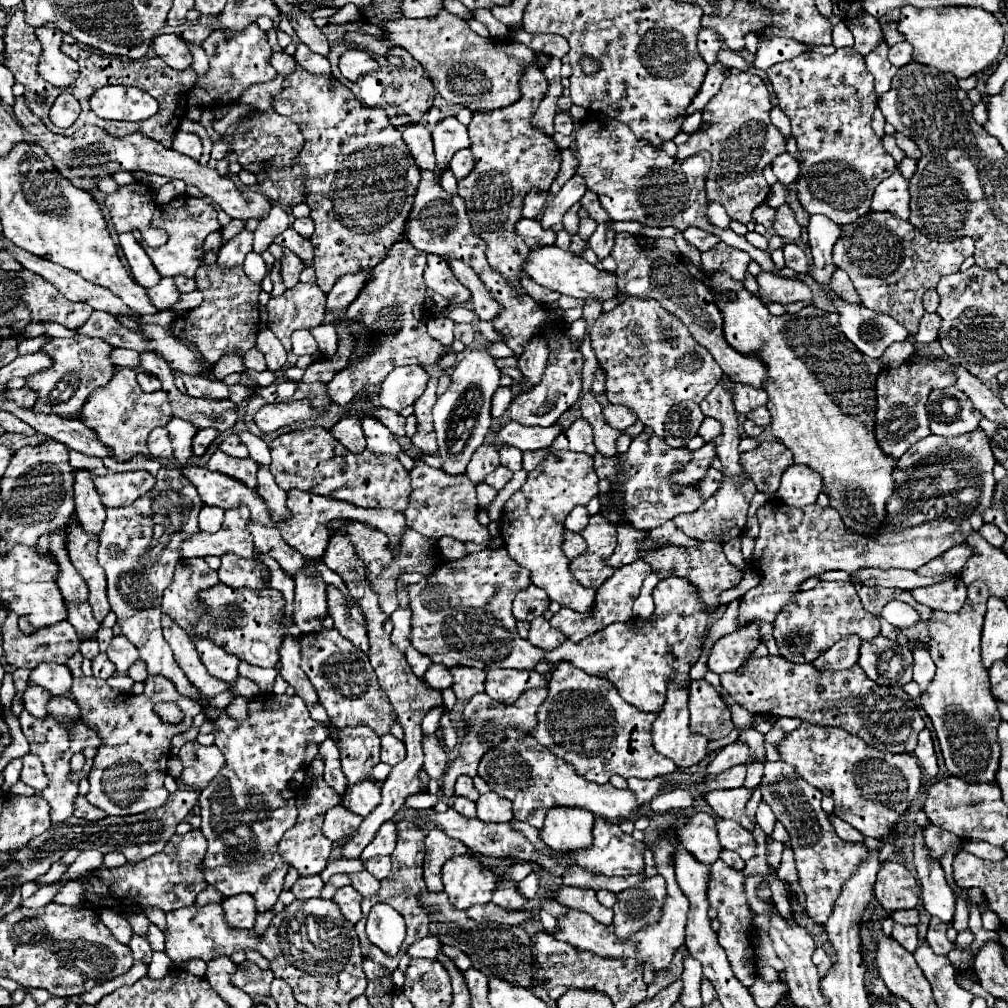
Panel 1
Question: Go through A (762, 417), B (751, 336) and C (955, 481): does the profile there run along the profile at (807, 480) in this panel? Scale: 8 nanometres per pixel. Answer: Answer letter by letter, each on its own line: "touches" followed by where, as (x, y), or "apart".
A: apart
B: touches (814, 470)
C: touches (790, 505)

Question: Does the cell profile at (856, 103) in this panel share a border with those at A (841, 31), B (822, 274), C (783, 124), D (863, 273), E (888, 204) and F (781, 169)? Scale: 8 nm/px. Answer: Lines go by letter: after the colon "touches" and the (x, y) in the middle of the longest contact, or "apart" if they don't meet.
A: touches (844, 46)
B: touches (827, 217)
C: touches (786, 116)
D: touches (856, 219)
E: touches (877, 185)
F: touches (799, 171)

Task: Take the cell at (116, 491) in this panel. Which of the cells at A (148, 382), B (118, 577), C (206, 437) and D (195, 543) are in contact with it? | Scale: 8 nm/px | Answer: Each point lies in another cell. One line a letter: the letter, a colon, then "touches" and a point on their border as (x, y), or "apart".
A: apart
B: touches (136, 499)
C: apart
D: apart

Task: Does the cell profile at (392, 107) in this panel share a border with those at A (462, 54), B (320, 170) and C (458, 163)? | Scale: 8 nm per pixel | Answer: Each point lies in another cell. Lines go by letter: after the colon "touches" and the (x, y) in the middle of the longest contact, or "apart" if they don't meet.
A: touches (423, 68)
B: touches (363, 102)
C: apart

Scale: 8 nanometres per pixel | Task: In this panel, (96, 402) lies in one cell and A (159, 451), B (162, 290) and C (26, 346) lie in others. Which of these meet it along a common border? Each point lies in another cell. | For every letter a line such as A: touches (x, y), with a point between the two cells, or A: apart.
A: touches (147, 438)
B: apart
C: apart

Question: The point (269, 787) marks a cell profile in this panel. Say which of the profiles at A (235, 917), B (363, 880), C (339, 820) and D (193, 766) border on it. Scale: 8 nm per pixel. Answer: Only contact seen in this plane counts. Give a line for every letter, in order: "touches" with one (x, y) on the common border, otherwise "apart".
A: touches (250, 896)
B: apart
C: apart
D: touches (221, 766)

